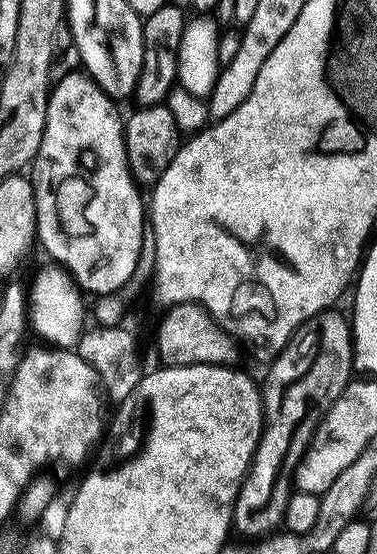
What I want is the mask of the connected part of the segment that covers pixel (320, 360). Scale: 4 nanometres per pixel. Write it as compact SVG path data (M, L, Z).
M337 308L325 309L308 319L300 326L290 341L282 348L282 352L273 358L270 370L266 373L266 382L261 382L262 394L262 434L258 446L254 448L254 459L246 471L246 478L238 492L234 504L233 528L250 537L261 538L275 532L281 526L284 507L292 492L294 470L298 468L306 448L314 439L314 430L321 423L322 417L332 407L332 403L346 391L352 380L350 361L352 365L352 325L338 314Z

